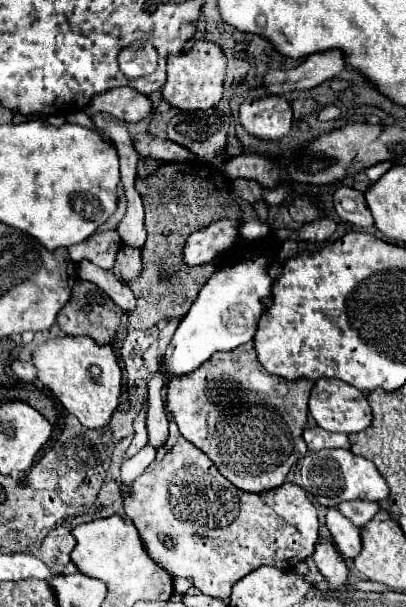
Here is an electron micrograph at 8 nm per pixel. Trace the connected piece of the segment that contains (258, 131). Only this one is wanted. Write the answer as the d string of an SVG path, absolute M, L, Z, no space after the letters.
M283 96L245 100L239 108L241 126L259 140L279 140L293 124L291 104Z

